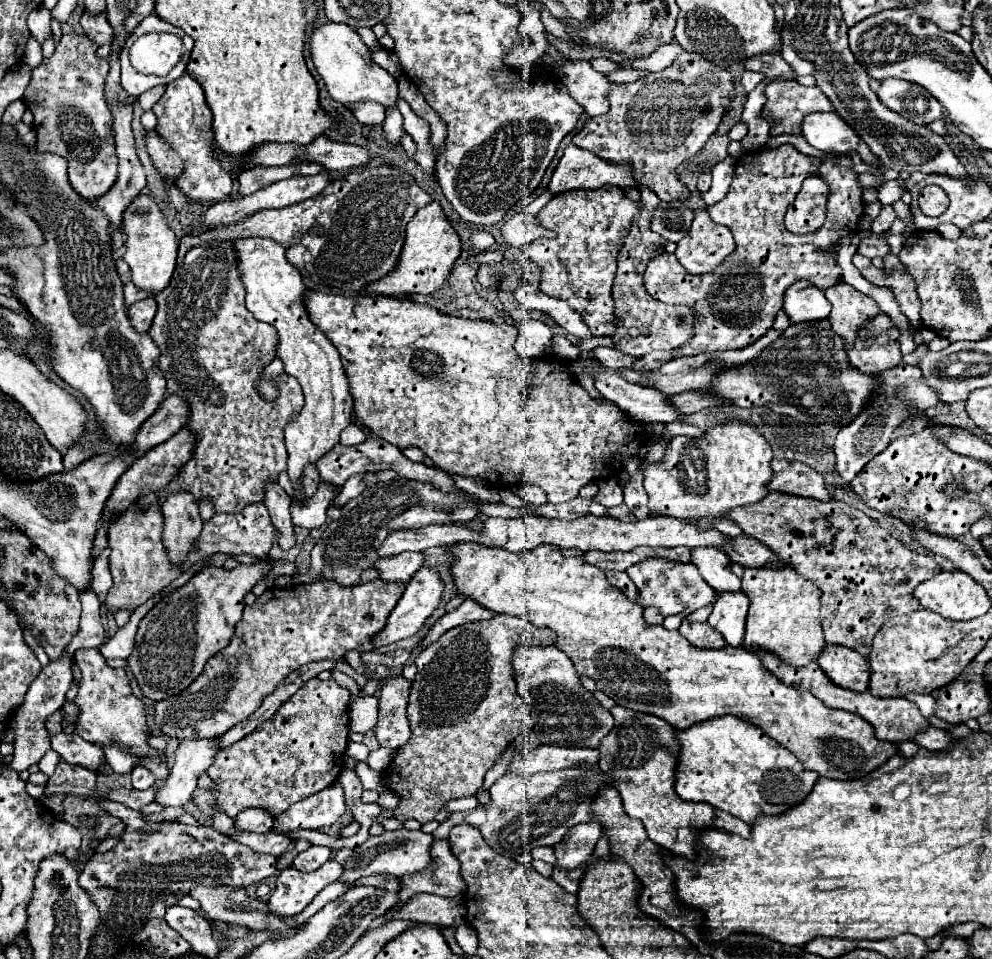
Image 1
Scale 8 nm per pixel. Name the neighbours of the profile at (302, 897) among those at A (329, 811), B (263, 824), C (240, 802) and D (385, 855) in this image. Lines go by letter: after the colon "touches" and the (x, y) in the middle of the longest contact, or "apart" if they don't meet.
A: apart
B: apart
C: apart
D: touches (341, 873)

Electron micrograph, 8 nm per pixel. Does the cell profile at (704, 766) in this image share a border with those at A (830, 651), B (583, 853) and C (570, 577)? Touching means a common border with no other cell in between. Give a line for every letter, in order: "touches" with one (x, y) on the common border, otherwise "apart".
A: apart
B: apart
C: touches (762, 732)

